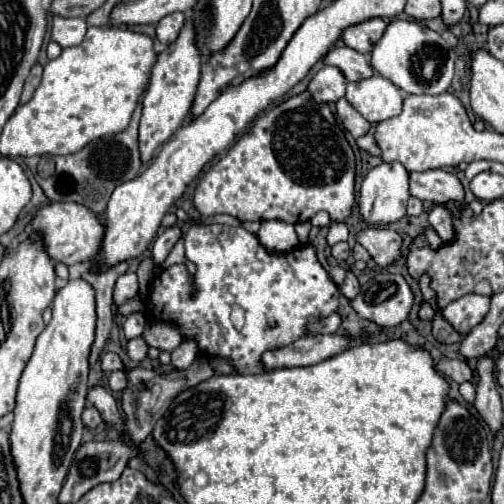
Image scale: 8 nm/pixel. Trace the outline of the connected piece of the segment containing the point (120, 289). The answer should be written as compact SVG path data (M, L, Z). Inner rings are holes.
M126 272L122 274L118 280L116 280L116 286L114 286L114 304L120 306L124 304L126 300L138 296L138 278L134 272Z

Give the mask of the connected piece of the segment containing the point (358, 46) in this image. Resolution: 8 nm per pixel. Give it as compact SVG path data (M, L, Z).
M370 18L370 20L364 20L360 24L348 26L342 32L342 40L348 48L354 48L362 54L368 54L372 50L372 46L378 42L378 38L382 36L384 28L386 28L386 22L382 18Z

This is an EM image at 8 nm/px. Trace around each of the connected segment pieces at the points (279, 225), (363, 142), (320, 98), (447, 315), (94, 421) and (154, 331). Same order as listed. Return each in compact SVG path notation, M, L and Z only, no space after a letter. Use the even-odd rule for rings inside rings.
M282 220L262 222L262 228L256 236L260 238L260 244L270 252L288 252L300 244L294 226Z
M368 132L368 134L364 134L364 136L360 136L358 140L356 140L356 144L360 146L360 148L364 148L364 150L368 150L370 154L374 154L374 156L380 156L380 150L378 150L378 146L376 146L376 142L374 142L374 138L372 138L372 134Z
M324 66L308 82L308 92L316 102L336 102L344 96L346 78L336 66Z
M466 294L454 302L450 302L444 310L442 316L446 322L452 324L452 328L458 334L468 334L476 324L484 320L484 316L490 310L490 296L482 294Z
M86 406L84 412L82 412L82 422L88 428L96 428L102 422L102 418L100 418L100 414L98 414L98 410L94 406Z
M148 322L142 338L148 346L156 346L158 350L168 350L168 352L172 352L184 340L180 330L170 322Z

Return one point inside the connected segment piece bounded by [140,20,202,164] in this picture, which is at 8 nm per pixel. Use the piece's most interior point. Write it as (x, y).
(174, 79)

